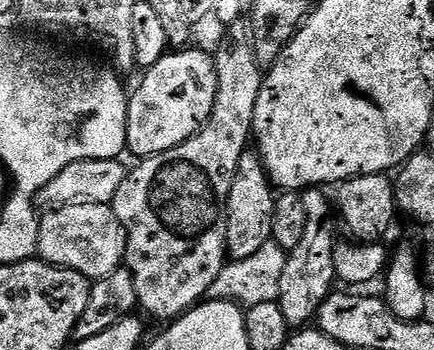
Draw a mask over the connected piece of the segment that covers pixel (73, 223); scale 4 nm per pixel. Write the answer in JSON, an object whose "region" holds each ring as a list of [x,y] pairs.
{"region":[[[59,205],[39,221],[39,255],[53,267],[81,273],[92,281],[124,266],[127,234],[111,205]]]}

